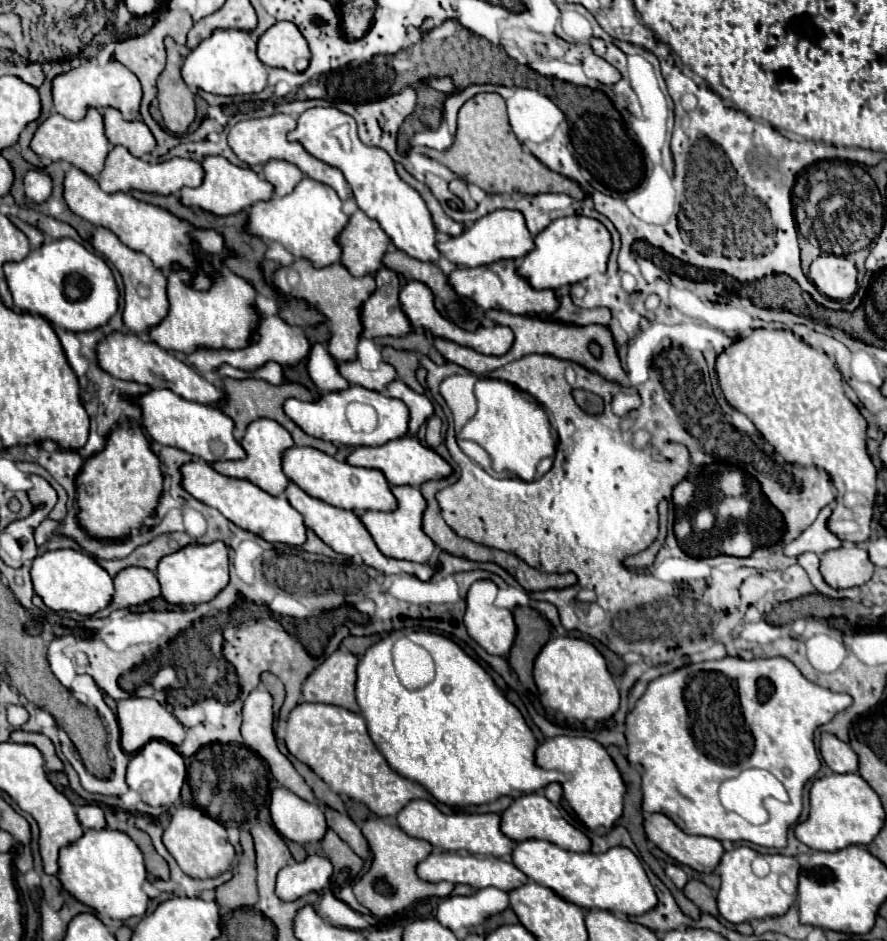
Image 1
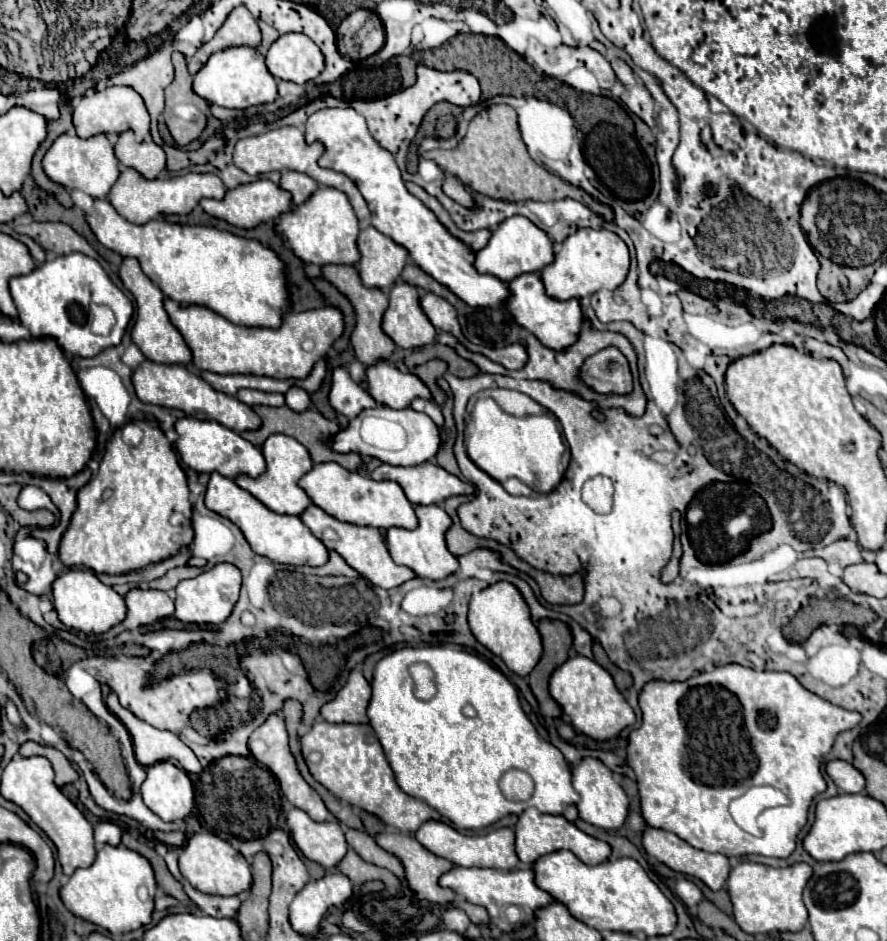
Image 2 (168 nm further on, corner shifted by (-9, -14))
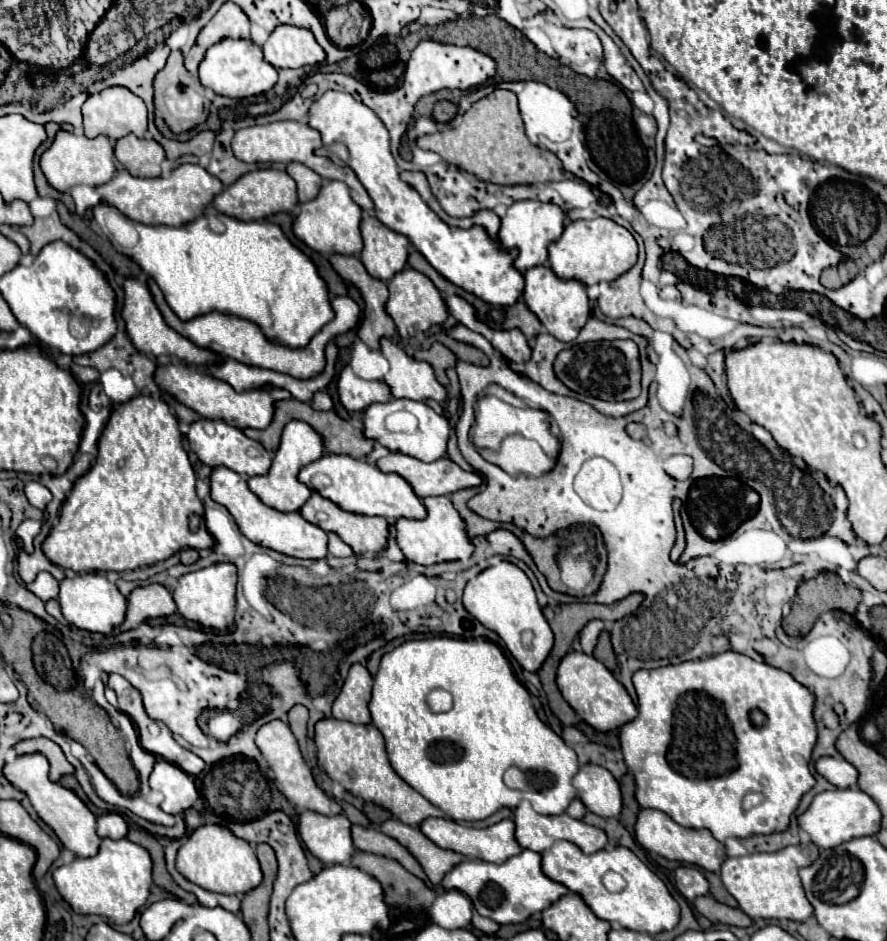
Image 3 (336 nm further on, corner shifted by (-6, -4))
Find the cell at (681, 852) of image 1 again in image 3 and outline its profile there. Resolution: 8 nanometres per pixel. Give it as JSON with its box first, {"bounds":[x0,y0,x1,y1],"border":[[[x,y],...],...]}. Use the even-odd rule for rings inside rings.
{"bounds":[635,810,725,872],"border":[[[641,810],[637,816],[637,824],[635,824],[635,836],[637,842],[645,848],[651,850],[667,860],[675,860],[675,862],[685,862],[709,872],[719,872],[721,864],[725,862],[725,846],[721,842],[717,842],[707,830],[691,830],[691,828],[683,828],[679,824],[675,824],[667,814],[659,812],[659,810]]]}

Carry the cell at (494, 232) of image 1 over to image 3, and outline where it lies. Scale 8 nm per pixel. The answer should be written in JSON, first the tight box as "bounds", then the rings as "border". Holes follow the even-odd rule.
{"bounds":[497,200,565,272],"border":[[[519,200],[507,208],[505,218],[501,220],[501,228],[497,234],[497,242],[503,250],[517,250],[517,258],[513,266],[519,272],[525,272],[533,266],[541,266],[547,260],[547,246],[555,240],[559,240],[563,232],[563,220],[565,212],[555,204],[545,204],[537,200]]]}

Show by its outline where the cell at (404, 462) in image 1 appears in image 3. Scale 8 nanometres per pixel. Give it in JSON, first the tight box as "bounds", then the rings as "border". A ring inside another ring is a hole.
{"bounds":[375,452,481,498],"border":[[[391,452],[387,454],[385,458],[377,460],[375,466],[381,470],[381,472],[393,472],[393,474],[399,474],[401,478],[405,478],[413,492],[419,496],[419,498],[425,498],[425,496],[443,496],[443,494],[453,494],[461,488],[469,488],[469,486],[479,486],[481,484],[481,476],[477,472],[465,472],[461,470],[455,462],[451,462],[447,456],[435,460],[435,462],[421,462],[413,456],[405,456],[405,454],[397,454],[397,452]]]}

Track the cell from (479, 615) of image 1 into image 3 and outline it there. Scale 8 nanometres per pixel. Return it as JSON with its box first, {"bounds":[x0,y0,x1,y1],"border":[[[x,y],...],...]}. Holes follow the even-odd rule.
{"bounds":[463,562,553,672],"border":[[[499,562],[475,578],[471,578],[465,586],[463,594],[463,606],[471,616],[475,616],[487,630],[493,630],[499,634],[499,638],[505,642],[511,656],[529,672],[537,672],[543,660],[547,658],[551,646],[553,646],[553,632],[547,624],[547,620],[541,614],[541,606],[537,604],[535,590],[525,576],[521,568],[517,568],[511,562]],[[525,631],[533,633],[531,646],[525,646],[521,642],[521,634]]]}

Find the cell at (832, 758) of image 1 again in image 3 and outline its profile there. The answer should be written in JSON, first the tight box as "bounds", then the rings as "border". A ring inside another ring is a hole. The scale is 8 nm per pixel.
{"bounds":[815,756,859,788],"border":[[[823,756],[815,762],[815,768],[837,788],[849,788],[857,784],[857,776],[859,776],[857,768],[849,764],[843,756]]]}

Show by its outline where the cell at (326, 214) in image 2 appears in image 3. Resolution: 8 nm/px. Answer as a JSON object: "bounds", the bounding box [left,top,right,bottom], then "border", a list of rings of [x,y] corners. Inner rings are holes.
{"bounds":[293,180,363,256],"border":[[[325,180],[319,194],[313,200],[299,204],[299,214],[293,220],[293,232],[301,242],[305,242],[311,250],[319,254],[339,252],[359,256],[363,250],[359,222],[361,222],[361,208],[351,200],[347,184],[339,180]]]}

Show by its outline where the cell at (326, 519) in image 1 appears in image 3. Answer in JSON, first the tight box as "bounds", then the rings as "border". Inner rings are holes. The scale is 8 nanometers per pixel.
{"bounds":[301,492,389,556],"border":[[[313,492],[311,498],[307,500],[307,504],[301,508],[301,514],[307,522],[323,528],[325,532],[335,532],[345,544],[349,544],[353,548],[355,556],[363,556],[367,552],[377,554],[387,546],[387,536],[389,536],[389,524],[385,518],[379,516],[359,516],[359,514],[351,514],[341,510],[337,504],[333,504],[331,500],[323,498],[321,494]]]}

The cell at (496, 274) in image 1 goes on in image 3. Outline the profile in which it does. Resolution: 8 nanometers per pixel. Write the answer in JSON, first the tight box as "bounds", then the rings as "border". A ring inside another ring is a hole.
{"bounds":[523,266,589,342],"border":[[[549,266],[529,268],[525,274],[525,290],[523,302],[527,308],[539,318],[545,330],[561,342],[573,342],[589,318],[589,298],[585,294],[585,286],[577,280],[561,280],[553,274]]]}

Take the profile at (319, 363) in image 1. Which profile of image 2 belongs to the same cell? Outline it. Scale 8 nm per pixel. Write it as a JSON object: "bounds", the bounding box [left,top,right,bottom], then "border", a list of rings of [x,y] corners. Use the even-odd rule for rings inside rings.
{"bounds":[330,368,380,418],"border":[[[334,368],[332,372],[332,388],[330,388],[330,404],[338,414],[348,418],[356,418],[362,410],[380,406],[374,402],[370,392],[360,384],[354,382],[346,368]]]}

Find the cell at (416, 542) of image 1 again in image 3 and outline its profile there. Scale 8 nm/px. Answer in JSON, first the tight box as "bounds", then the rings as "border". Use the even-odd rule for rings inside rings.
{"bounds":[395,496,473,564],"border":[[[429,496],[423,498],[423,506],[427,508],[425,520],[409,520],[399,518],[395,522],[397,532],[397,544],[401,552],[405,554],[407,562],[415,564],[437,564],[437,562],[449,562],[449,560],[467,560],[473,552],[473,544],[465,534],[465,524],[459,516],[459,512],[453,508],[449,496]]]}

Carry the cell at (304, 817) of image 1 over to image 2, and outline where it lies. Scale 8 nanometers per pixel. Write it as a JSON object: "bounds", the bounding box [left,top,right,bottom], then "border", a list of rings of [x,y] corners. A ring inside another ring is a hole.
{"bounds":[288,808,348,868],"border":[[[292,808],[288,812],[288,826],[300,852],[324,868],[336,868],[348,852],[344,832],[338,822],[314,822],[306,812]]]}

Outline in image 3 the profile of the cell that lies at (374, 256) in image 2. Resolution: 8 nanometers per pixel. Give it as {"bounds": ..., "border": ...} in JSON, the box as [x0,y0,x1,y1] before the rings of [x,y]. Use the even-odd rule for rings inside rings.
{"bounds":[361,216,409,282],"border":[[[375,216],[361,220],[361,234],[361,260],[371,276],[387,282],[405,268],[409,240],[403,234],[389,230]]]}

